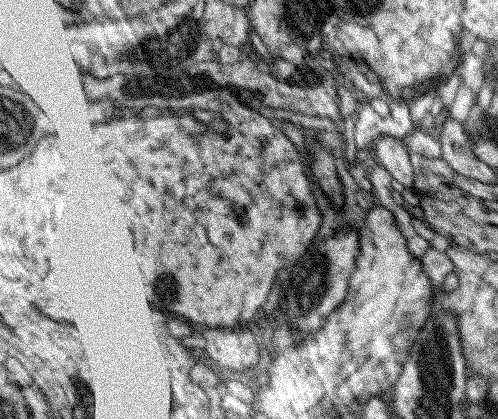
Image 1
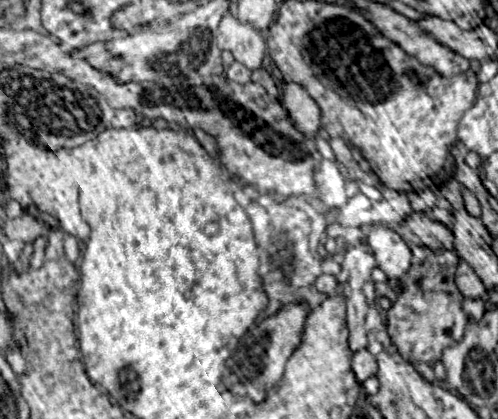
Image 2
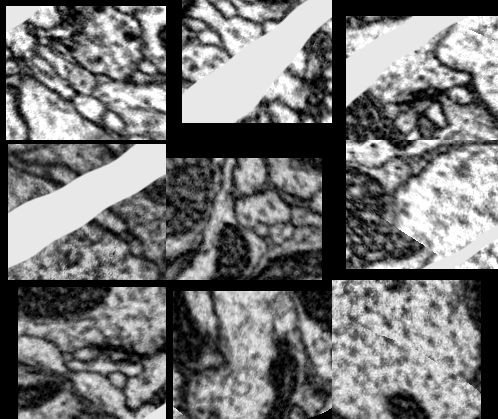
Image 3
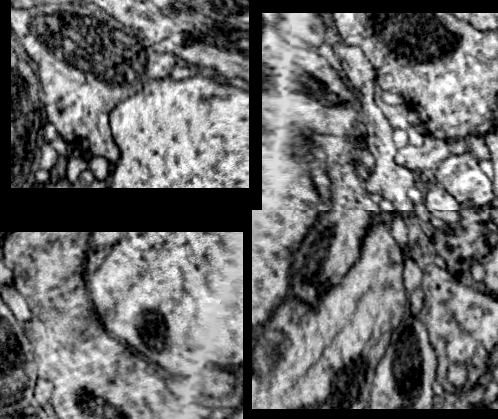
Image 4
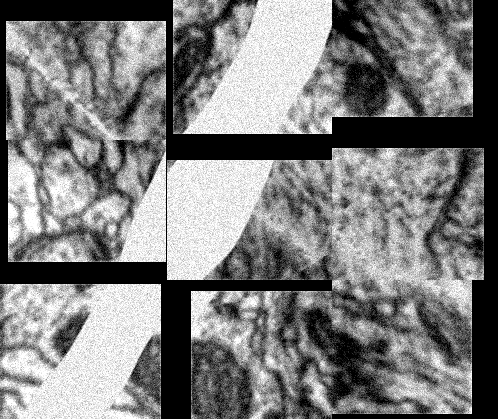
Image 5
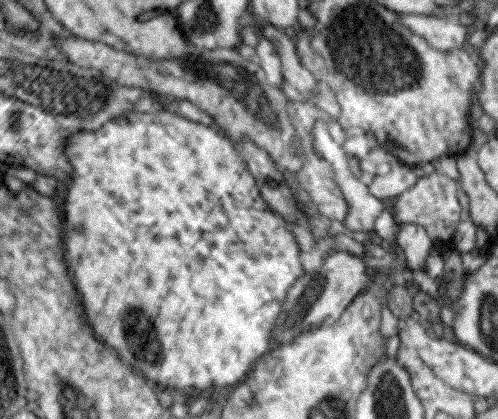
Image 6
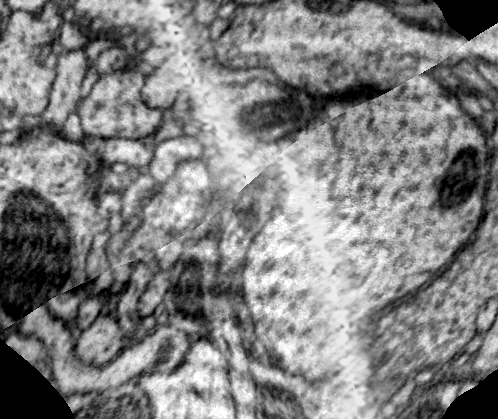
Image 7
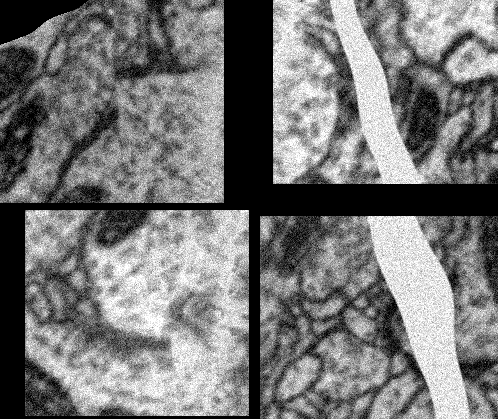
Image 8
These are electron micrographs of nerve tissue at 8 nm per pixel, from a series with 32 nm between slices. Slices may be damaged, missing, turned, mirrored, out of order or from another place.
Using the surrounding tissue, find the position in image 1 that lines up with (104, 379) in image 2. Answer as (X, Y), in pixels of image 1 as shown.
(65, 316)

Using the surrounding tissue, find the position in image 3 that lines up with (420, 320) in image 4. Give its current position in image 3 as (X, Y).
(134, 133)

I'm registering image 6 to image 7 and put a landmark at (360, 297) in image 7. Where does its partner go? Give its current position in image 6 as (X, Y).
(93, 200)

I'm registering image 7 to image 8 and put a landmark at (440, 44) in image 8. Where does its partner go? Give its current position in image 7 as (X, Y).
(193, 352)

